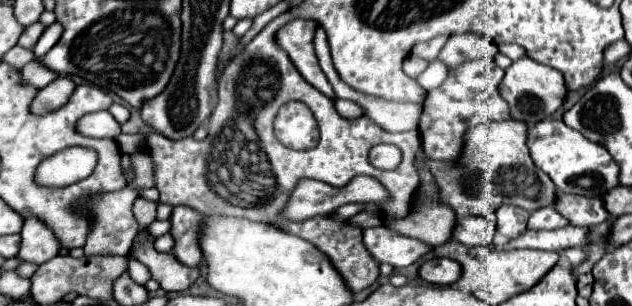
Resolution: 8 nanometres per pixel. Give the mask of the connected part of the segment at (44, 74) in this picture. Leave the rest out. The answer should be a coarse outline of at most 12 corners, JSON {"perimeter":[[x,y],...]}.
{"perimeter":[[37,60],[21,68],[21,82],[35,88],[57,78]]}

